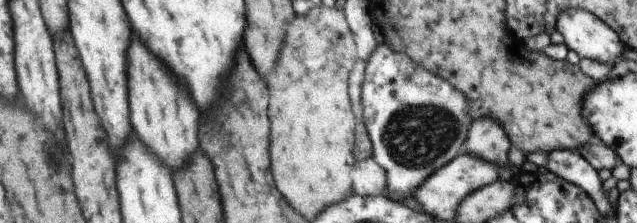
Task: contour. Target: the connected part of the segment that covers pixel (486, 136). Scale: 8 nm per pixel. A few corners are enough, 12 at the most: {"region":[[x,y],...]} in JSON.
{"region":[[473,121],[465,151],[497,163],[511,180],[509,141],[493,121]]}

